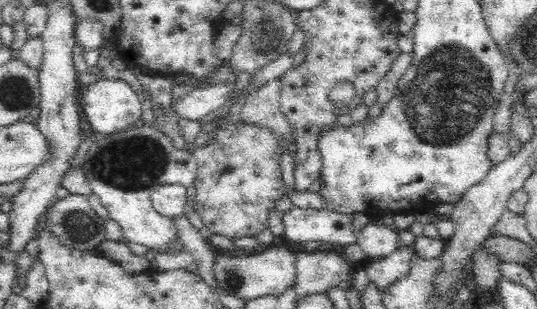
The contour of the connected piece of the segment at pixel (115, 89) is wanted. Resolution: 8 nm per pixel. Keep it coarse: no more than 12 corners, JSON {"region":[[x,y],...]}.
{"region":[[102,79],[82,93],[91,130],[110,135],[142,118],[128,83]]}

